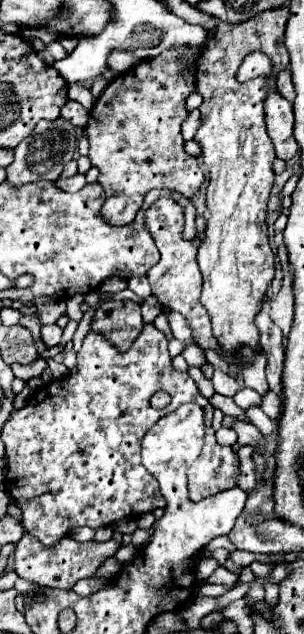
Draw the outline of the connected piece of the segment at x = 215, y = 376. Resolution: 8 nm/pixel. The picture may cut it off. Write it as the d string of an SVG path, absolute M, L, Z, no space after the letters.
M214 369L214 373L212 373L212 385L214 385L216 393L228 395L228 397L234 397L234 393L240 389L240 383L236 379L232 379L230 375L222 373L220 369Z

